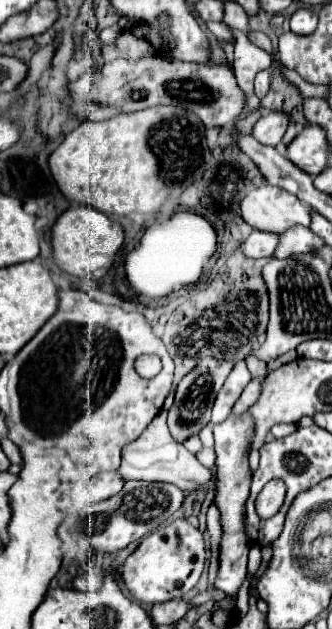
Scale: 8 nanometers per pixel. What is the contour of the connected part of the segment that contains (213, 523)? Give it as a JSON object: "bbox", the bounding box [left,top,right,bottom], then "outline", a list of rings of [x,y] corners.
{"bbox":[207,502,221,550],"outline":[[[211,502],[209,512],[207,512],[207,532],[211,540],[211,550],[219,548],[219,538],[221,538],[221,522],[219,522],[219,508],[215,502]]]}

